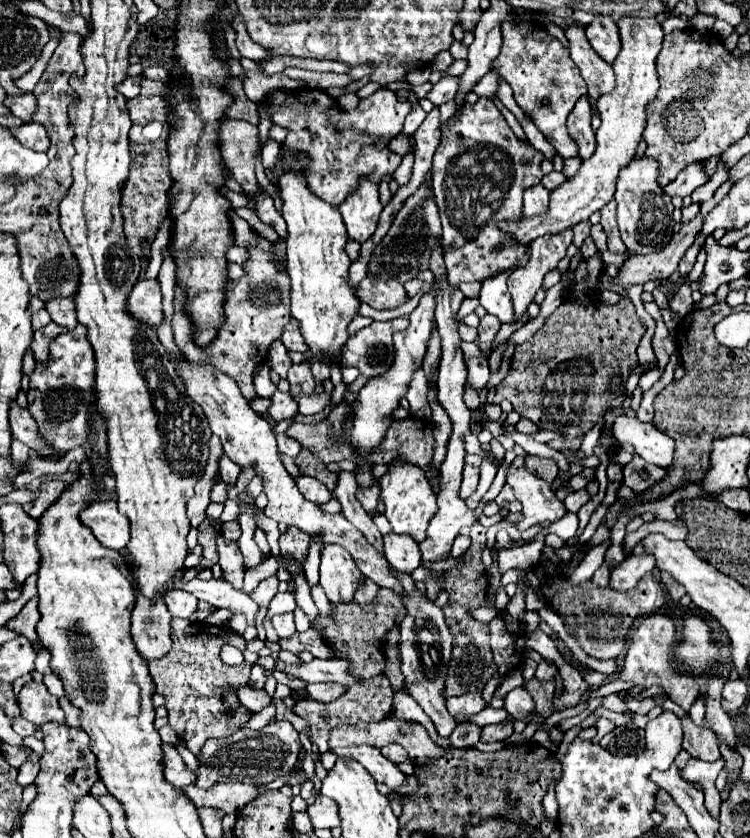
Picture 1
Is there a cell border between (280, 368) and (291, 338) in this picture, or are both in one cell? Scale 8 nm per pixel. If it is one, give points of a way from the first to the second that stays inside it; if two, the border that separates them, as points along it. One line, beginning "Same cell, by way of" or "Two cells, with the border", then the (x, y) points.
Two cells, with the border (280, 339), (281, 343), (283, 343), (283, 345), (285, 345), (285, 347), (287, 348), (288, 352)

